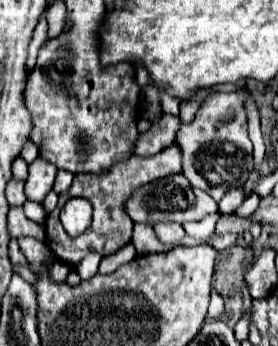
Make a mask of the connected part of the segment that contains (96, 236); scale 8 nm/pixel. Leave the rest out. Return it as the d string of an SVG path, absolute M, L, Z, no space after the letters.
M176 144L168 146L166 150L154 154L154 156L148 156L148 158L140 158L140 156L134 156L126 162L120 162L120 164L114 164L110 168L110 172L106 174L76 174L74 176L74 182L70 186L70 190L66 192L66 198L70 196L84 196L88 198L92 204L94 204L94 214L96 214L96 220L90 224L90 228L76 236L76 238L70 238L66 234L66 230L62 228L62 224L58 222L58 212L60 212L60 206L48 214L44 226L46 226L46 244L48 248L52 250L52 254L56 254L62 262L68 262L68 264L78 264L88 252L100 252L104 256L108 254L114 254L116 250L120 250L124 244L128 244L130 236L132 236L132 220L128 218L124 206L130 198L130 194L138 188L138 186L144 186L152 180L158 180L158 178L164 178L164 176L172 176L172 174L178 174L180 172L180 148Z

